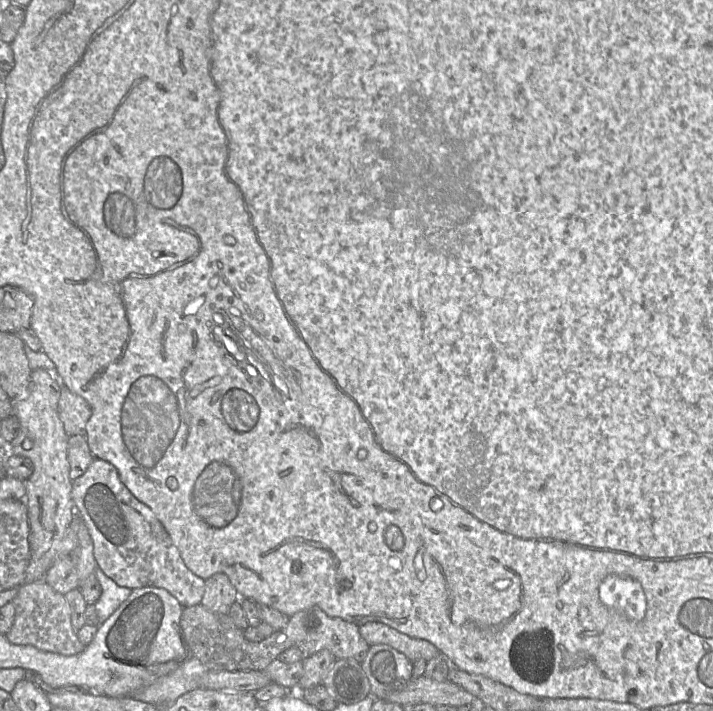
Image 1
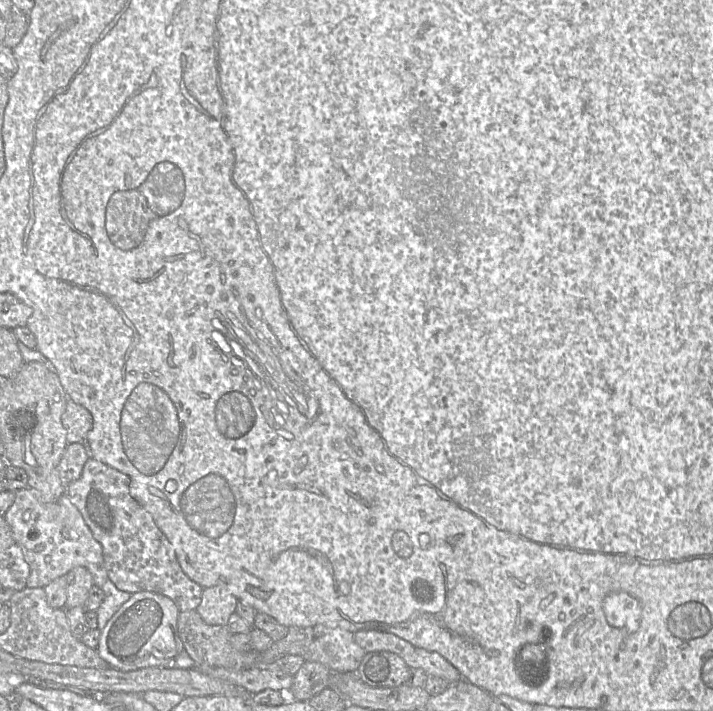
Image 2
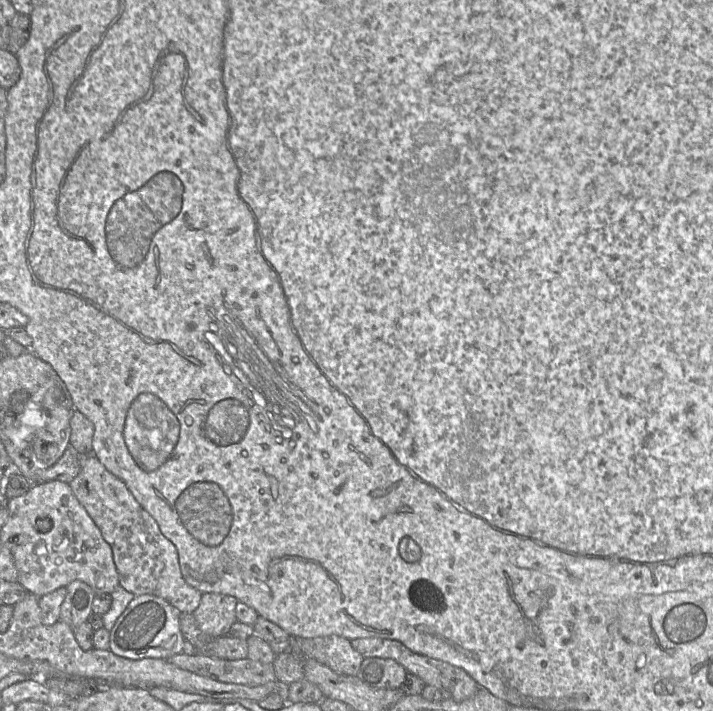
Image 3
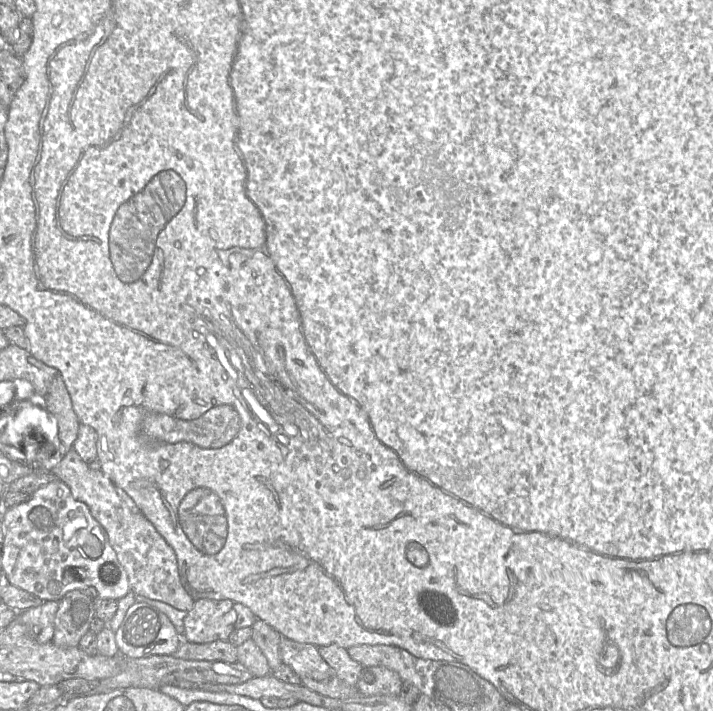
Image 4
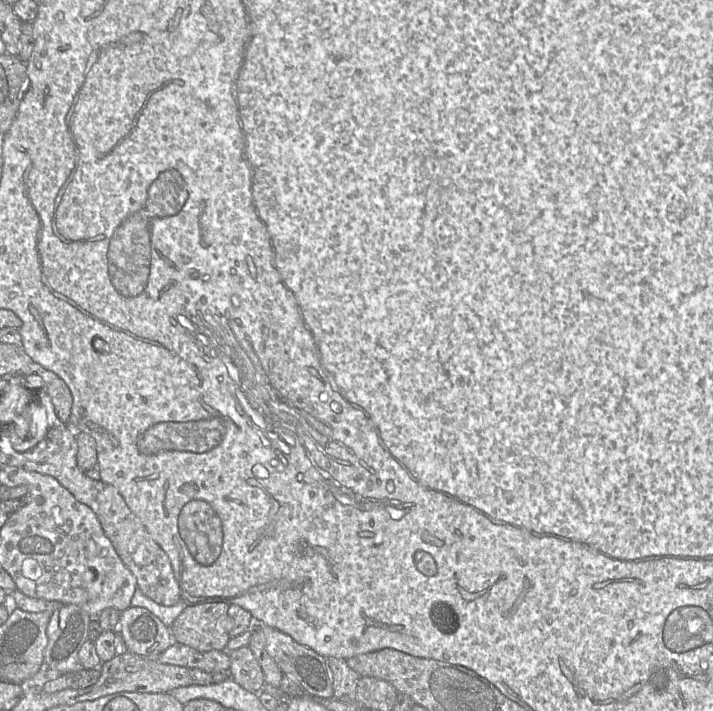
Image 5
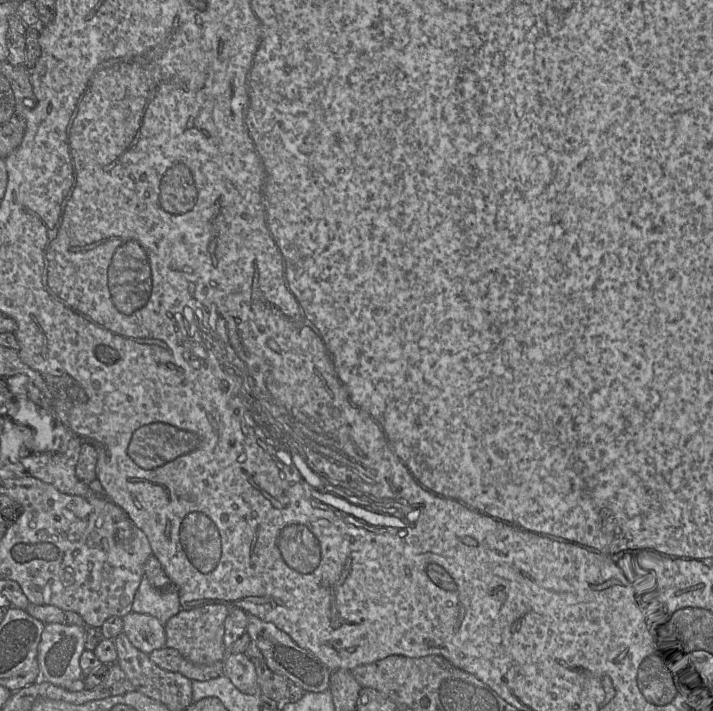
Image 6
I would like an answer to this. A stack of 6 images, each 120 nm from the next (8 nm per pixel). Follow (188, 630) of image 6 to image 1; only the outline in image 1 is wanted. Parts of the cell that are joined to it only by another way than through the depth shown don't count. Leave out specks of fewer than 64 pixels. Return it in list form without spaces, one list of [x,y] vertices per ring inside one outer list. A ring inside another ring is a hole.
[[[216,573],[205,580],[205,592],[200,604],[212,612],[228,614],[239,599],[239,593],[228,576]]]

